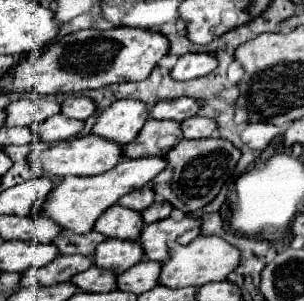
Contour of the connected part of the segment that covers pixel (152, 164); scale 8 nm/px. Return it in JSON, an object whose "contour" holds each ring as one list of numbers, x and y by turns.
{"contour":[[140,157,140,159,126,159,120,161,116,169,110,169,102,175,94,177,64,177,60,185,54,187,48,201,40,205,40,215,46,215,54,219,58,225,62,225,66,231,72,233,88,233,96,219,112,205,118,203,118,199,126,193,132,193,144,185,148,185,162,169,166,169,166,157]]}

